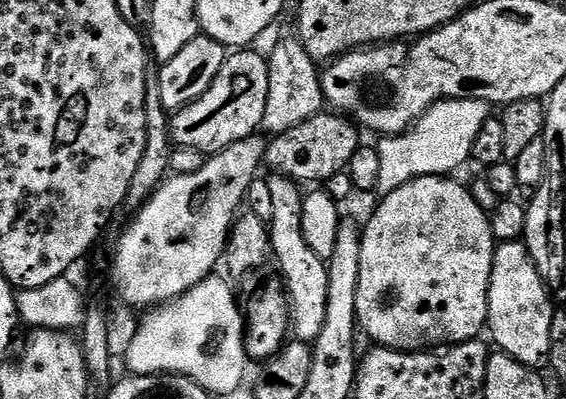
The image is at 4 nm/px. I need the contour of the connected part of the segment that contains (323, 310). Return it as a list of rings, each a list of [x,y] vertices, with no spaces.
[[[274,174],[268,179],[270,195],[272,195],[272,218],[268,222],[270,234],[270,246],[273,263],[278,263],[280,279],[284,285],[284,291],[288,297],[290,306],[290,323],[292,332],[297,339],[303,342],[312,342],[320,334],[324,326],[324,314],[328,314],[328,264],[312,251],[312,246],[304,242],[302,237],[302,202],[303,193],[299,192],[299,185],[290,178]]]

